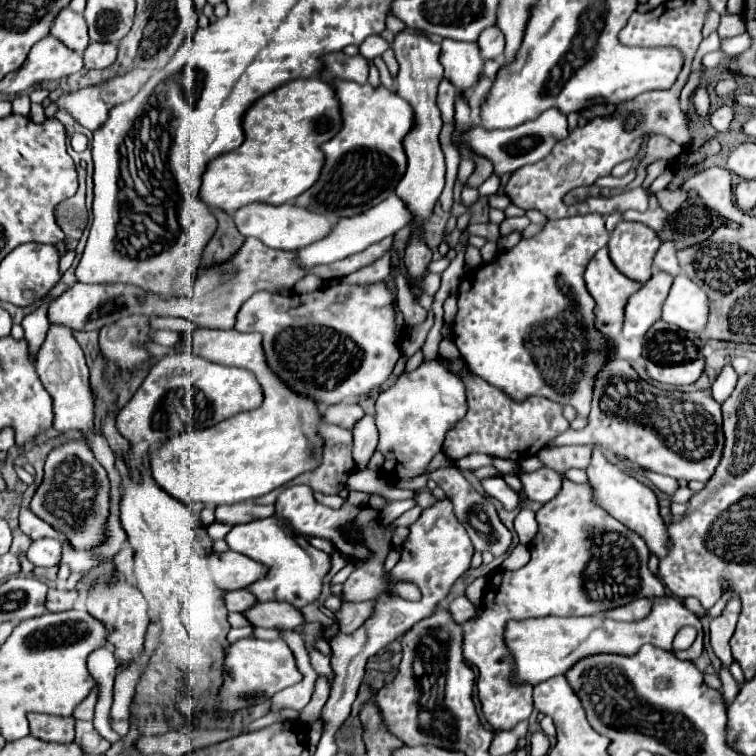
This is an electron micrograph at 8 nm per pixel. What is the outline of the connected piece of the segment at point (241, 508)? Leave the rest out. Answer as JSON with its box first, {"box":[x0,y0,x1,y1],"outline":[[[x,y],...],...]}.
{"box":[216,502,274,526],"outline":[[[252,502],[216,508],[216,520],[232,524],[232,526],[244,524],[244,522],[254,522],[260,518],[268,518],[272,514],[274,514],[274,506],[260,506],[260,504],[252,504]]]}

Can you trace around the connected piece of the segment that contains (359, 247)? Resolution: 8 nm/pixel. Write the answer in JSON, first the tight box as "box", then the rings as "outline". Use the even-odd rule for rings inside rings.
{"box":[300,194,412,268],"outline":[[[392,194],[384,202],[380,202],[378,206],[374,206],[374,208],[370,208],[370,210],[358,214],[358,216],[338,220],[338,224],[334,226],[334,230],[326,238],[322,238],[322,240],[318,240],[318,242],[314,242],[314,244],[300,250],[300,262],[310,268],[310,266],[330,264],[330,262],[342,260],[342,258],[346,258],[350,254],[362,252],[364,248],[368,248],[370,244],[374,244],[374,242],[378,242],[378,240],[382,240],[386,236],[396,234],[400,228],[408,226],[410,220],[412,220],[410,210],[404,206],[404,202],[396,194]]]}

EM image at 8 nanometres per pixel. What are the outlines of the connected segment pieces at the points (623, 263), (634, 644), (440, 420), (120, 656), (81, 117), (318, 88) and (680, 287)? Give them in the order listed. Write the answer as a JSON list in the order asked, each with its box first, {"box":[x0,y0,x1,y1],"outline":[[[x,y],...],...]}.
[{"box":[608,222,660,282],"outline":[[[618,222],[610,234],[608,252],[614,266],[636,282],[646,282],[652,276],[652,258],[660,246],[654,230],[638,222]]]},{"box":[504,596,704,686],"outline":[[[672,596],[654,598],[650,614],[638,622],[616,622],[604,616],[602,618],[600,616],[580,616],[580,618],[546,616],[546,618],[530,618],[530,620],[508,620],[504,628],[504,640],[514,660],[512,678],[516,682],[528,682],[534,686],[556,674],[564,674],[572,664],[576,664],[580,658],[590,654],[610,652],[610,654],[630,656],[642,644],[652,644],[662,650],[672,650],[672,640],[676,632],[684,626],[696,626],[698,636],[690,648],[676,652],[676,656],[680,660],[694,660],[700,656],[704,648],[702,622],[680,600]]]},{"box":[376,360,466,480],"outline":[[[438,360],[422,362],[414,372],[400,374],[400,378],[388,390],[384,390],[376,400],[376,426],[380,432],[380,442],[376,450],[380,450],[386,456],[386,462],[382,466],[382,476],[388,480],[420,476],[426,470],[432,456],[442,450],[442,444],[450,426],[454,426],[454,422],[458,422],[464,414],[466,414],[464,384],[452,372],[442,368]]]},{"box":[86,578,148,668],"outline":[[[122,578],[114,586],[98,584],[98,586],[94,586],[88,592],[86,606],[88,606],[88,612],[96,620],[102,620],[102,624],[106,624],[106,628],[110,628],[110,632],[108,632],[108,646],[112,648],[116,662],[122,668],[130,668],[132,664],[136,664],[136,660],[144,652],[146,628],[148,628],[148,606],[146,606],[144,596],[140,594],[140,590],[128,586]]]},{"box":[56,68,154,132],"outline":[[[146,68],[144,70],[134,70],[134,72],[128,72],[128,74],[116,76],[116,78],[110,78],[106,82],[102,82],[102,84],[96,84],[96,86],[84,86],[84,88],[80,88],[80,90],[68,94],[68,96],[58,98],[56,106],[58,106],[58,110],[68,112],[80,126],[84,126],[86,130],[94,132],[94,130],[98,130],[106,122],[106,116],[108,116],[110,108],[132,100],[132,96],[136,92],[140,92],[142,84],[146,84],[146,80],[152,76],[152,72],[154,70],[146,70]]]},{"box":[200,78,340,214],"outline":[[[320,78],[290,80],[278,86],[276,90],[264,94],[260,100],[256,100],[246,110],[242,124],[246,136],[242,146],[210,162],[206,172],[202,174],[202,186],[200,186],[202,202],[208,204],[210,208],[220,208],[228,214],[252,202],[268,202],[268,204],[294,202],[302,192],[306,192],[318,180],[318,174],[324,164],[320,144],[330,140],[340,130],[340,106],[328,82]]]},{"box":[662,276,706,332],"outline":[[[676,276],[670,294],[662,306],[662,320],[678,328],[686,328],[688,332],[700,332],[706,326],[706,318],[706,294],[688,276]]]}]

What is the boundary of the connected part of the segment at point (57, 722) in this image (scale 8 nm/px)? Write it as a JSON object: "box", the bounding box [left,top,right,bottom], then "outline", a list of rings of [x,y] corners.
{"box":[28,714,75,742],"outline":[[[28,714],[30,734],[44,742],[73,742],[75,738],[74,717],[48,716],[48,714]]]}

